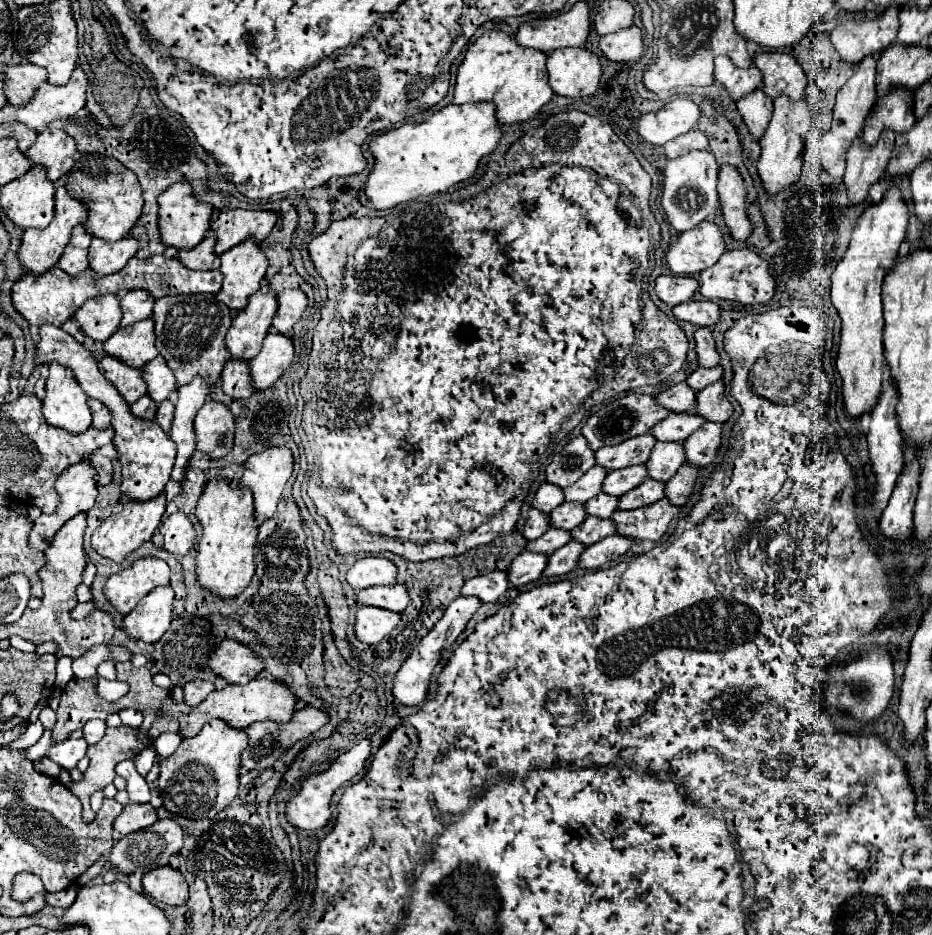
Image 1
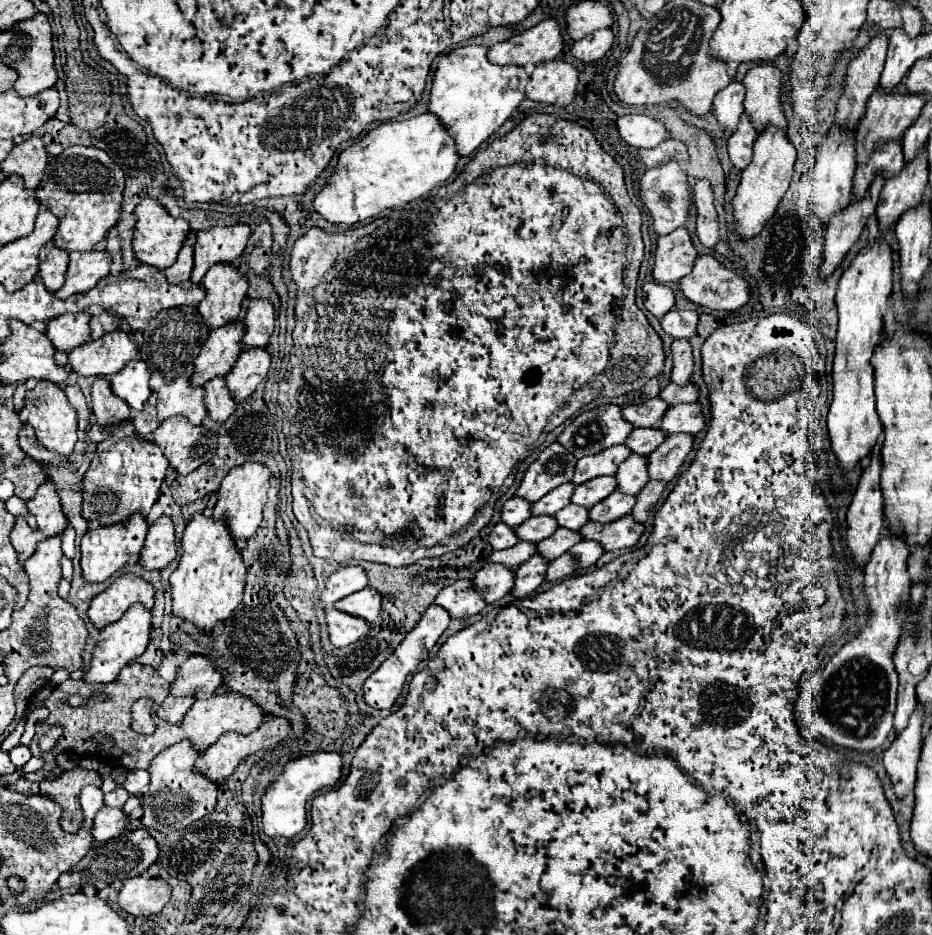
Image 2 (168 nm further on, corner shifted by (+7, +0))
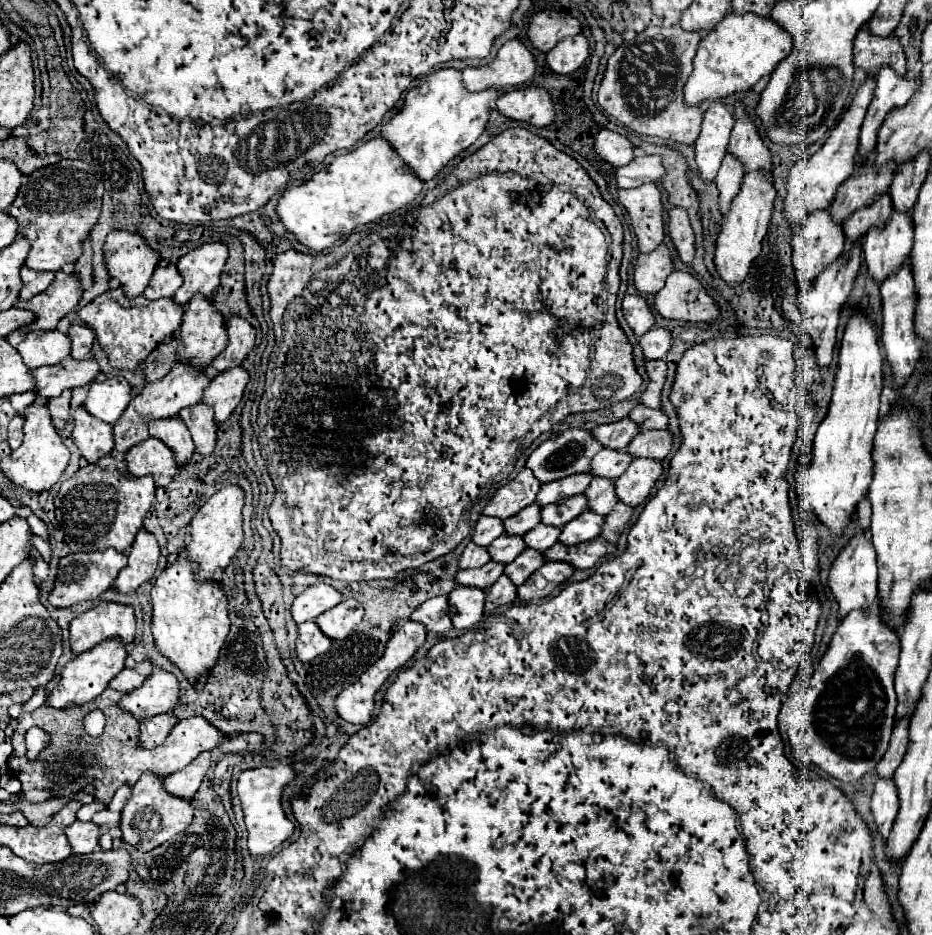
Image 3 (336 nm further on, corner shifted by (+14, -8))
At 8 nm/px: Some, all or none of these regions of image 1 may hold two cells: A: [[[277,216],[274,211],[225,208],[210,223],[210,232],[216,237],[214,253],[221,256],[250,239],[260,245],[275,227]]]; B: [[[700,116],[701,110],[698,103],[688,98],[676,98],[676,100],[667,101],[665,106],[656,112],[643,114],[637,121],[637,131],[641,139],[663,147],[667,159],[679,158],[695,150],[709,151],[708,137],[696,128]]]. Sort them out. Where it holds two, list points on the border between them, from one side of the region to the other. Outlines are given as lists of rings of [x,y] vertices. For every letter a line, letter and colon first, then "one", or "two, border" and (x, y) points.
A: one
B: two, border (695, 128), (678, 135), (668, 141), (663, 147)

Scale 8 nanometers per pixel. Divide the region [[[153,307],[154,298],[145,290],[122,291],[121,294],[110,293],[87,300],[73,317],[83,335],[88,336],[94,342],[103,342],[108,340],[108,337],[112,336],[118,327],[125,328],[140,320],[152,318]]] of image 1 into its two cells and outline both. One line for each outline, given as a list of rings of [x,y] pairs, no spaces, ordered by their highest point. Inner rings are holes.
[[[145,290],[122,291],[118,297],[121,309],[120,328],[152,318],[154,298]]]
[[[118,294],[99,295],[87,300],[73,317],[83,335],[94,342],[108,340],[118,330],[121,320]]]

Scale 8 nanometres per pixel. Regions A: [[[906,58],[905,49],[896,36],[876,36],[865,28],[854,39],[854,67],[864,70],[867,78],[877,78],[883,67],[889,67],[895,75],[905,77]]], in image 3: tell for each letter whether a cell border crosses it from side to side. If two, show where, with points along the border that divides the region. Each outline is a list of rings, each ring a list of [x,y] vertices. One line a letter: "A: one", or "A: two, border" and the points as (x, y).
A: one

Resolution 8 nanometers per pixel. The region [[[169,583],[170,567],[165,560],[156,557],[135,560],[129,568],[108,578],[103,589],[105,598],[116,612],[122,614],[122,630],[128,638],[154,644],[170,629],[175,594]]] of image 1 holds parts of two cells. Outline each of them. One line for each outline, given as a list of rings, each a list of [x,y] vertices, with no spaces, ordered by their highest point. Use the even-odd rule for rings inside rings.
[[[145,557],[135,560],[129,568],[110,576],[103,592],[106,600],[116,612],[126,616],[137,604],[160,586],[169,586],[170,567],[165,560],[156,557]]]
[[[172,586],[154,588],[140,600],[132,612],[123,616],[122,630],[128,638],[141,640],[146,644],[158,642],[164,632],[170,629],[174,601]]]

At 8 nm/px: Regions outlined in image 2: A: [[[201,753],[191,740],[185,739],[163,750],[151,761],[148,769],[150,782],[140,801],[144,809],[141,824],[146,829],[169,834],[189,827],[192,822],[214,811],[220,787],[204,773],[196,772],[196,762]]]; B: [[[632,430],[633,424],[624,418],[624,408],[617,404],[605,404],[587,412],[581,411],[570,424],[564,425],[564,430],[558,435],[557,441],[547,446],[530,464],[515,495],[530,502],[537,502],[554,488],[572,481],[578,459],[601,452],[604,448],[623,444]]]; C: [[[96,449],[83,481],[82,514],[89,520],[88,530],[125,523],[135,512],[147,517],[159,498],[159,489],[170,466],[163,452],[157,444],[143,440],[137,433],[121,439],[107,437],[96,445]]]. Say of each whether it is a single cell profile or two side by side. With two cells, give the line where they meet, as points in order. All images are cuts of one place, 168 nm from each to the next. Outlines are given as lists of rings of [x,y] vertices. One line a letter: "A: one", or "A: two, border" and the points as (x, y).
A: one
B: two, border (556, 441), (562, 443), (577, 459)
C: one

